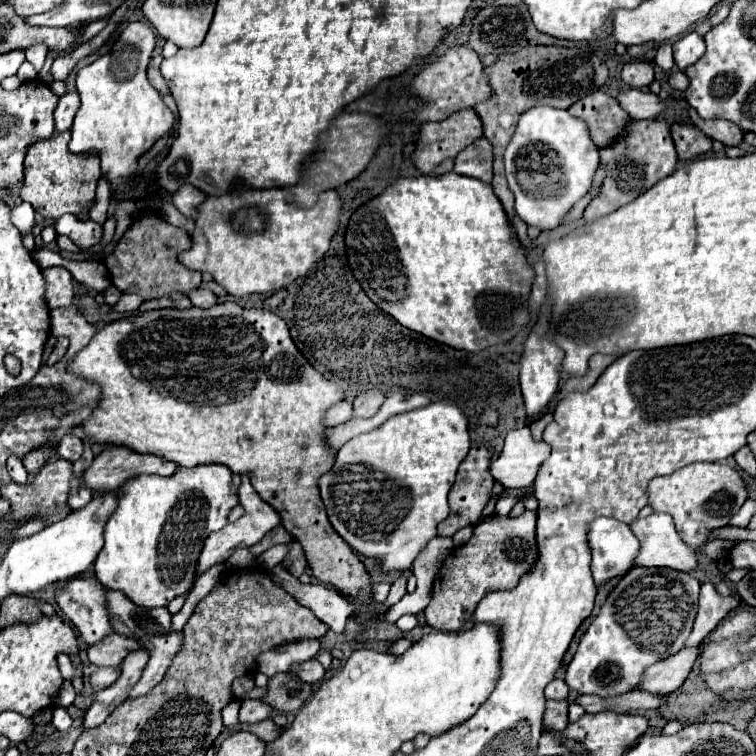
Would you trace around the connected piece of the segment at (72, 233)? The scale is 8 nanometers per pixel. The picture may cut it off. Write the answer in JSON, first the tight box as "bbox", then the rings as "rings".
{"bbox":[55,216,103,252],"rings":[[[61,216],[55,222],[55,230],[57,234],[65,234],[73,240],[73,244],[77,244],[81,248],[81,252],[97,246],[103,240],[103,226],[93,222],[93,220],[77,220],[75,216]]]}

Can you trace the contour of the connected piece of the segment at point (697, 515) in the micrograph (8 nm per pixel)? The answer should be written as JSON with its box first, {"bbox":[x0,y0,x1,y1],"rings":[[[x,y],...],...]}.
{"bbox":[647,462,747,550],"rings":[[[695,462],[669,476],[659,476],[649,482],[647,504],[653,512],[667,512],[673,516],[675,528],[683,542],[695,550],[707,542],[709,534],[729,524],[747,500],[747,488],[739,472],[719,462]]]}

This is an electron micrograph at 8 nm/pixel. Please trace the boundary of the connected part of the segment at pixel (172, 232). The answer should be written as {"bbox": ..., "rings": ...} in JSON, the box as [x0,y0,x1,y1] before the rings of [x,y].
{"bbox":[105,212,201,298],"rings":[[[143,212],[139,220],[135,220],[133,226],[123,234],[119,244],[115,246],[115,252],[105,258],[105,266],[109,270],[113,286],[123,294],[139,294],[143,298],[161,298],[171,292],[187,294],[201,284],[201,274],[185,268],[177,260],[179,252],[189,248],[191,236],[185,230],[171,226],[167,220],[151,212]]]}

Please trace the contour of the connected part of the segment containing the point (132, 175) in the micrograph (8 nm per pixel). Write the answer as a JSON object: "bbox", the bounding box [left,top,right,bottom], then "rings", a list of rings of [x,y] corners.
{"bbox":[69,22,175,196],"rings":[[[131,22],[115,42],[111,54],[81,68],[77,74],[81,108],[71,126],[69,150],[75,154],[97,154],[101,160],[101,176],[109,182],[115,196],[131,190],[137,178],[139,158],[149,152],[159,138],[169,134],[175,122],[173,112],[145,76],[153,48],[153,28],[143,22]]]}

